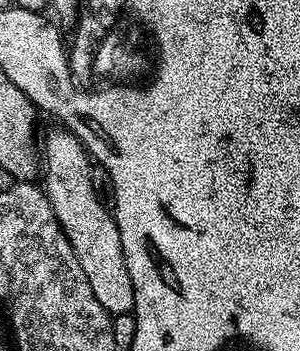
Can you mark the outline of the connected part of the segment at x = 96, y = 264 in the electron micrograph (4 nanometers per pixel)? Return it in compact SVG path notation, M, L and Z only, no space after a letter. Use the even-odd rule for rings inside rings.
M57 127L46 137L41 146L40 161L44 166L46 198L52 203L52 211L68 239L84 276L92 286L96 303L110 314L128 313L134 308L134 288L128 275L128 263L124 263L124 247L120 243L120 231L114 222L113 212L104 206L103 198L92 189L91 158L86 146L77 135L65 127Z

